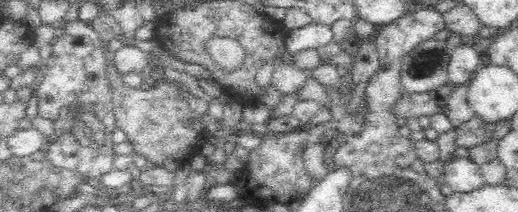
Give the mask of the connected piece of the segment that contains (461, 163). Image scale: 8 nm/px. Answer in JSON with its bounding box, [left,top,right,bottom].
[444,157,484,193]

